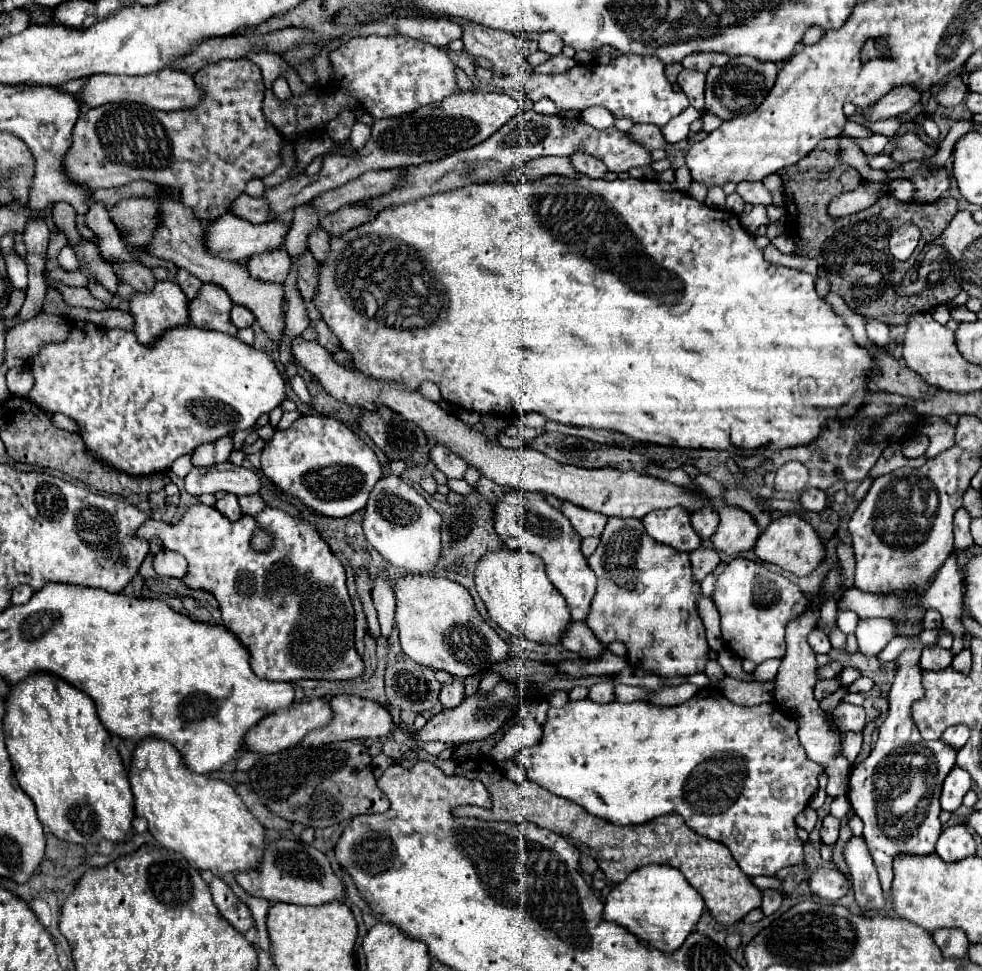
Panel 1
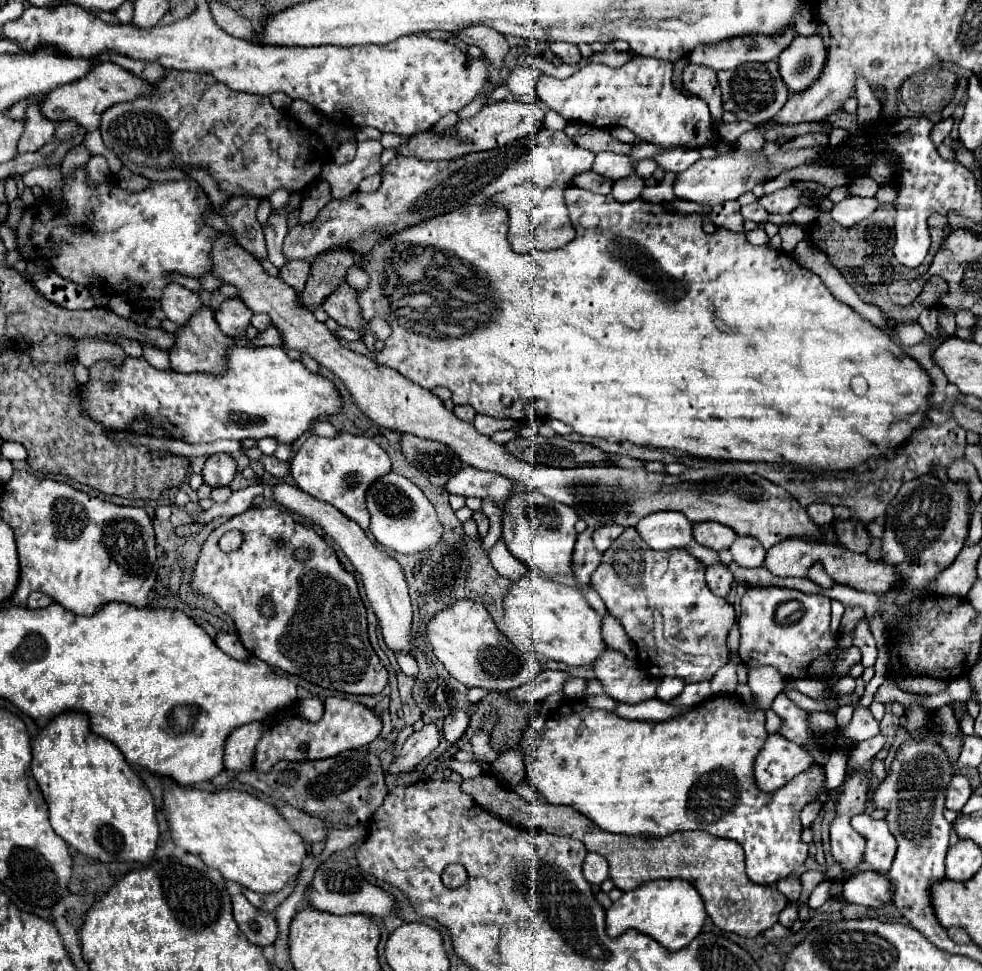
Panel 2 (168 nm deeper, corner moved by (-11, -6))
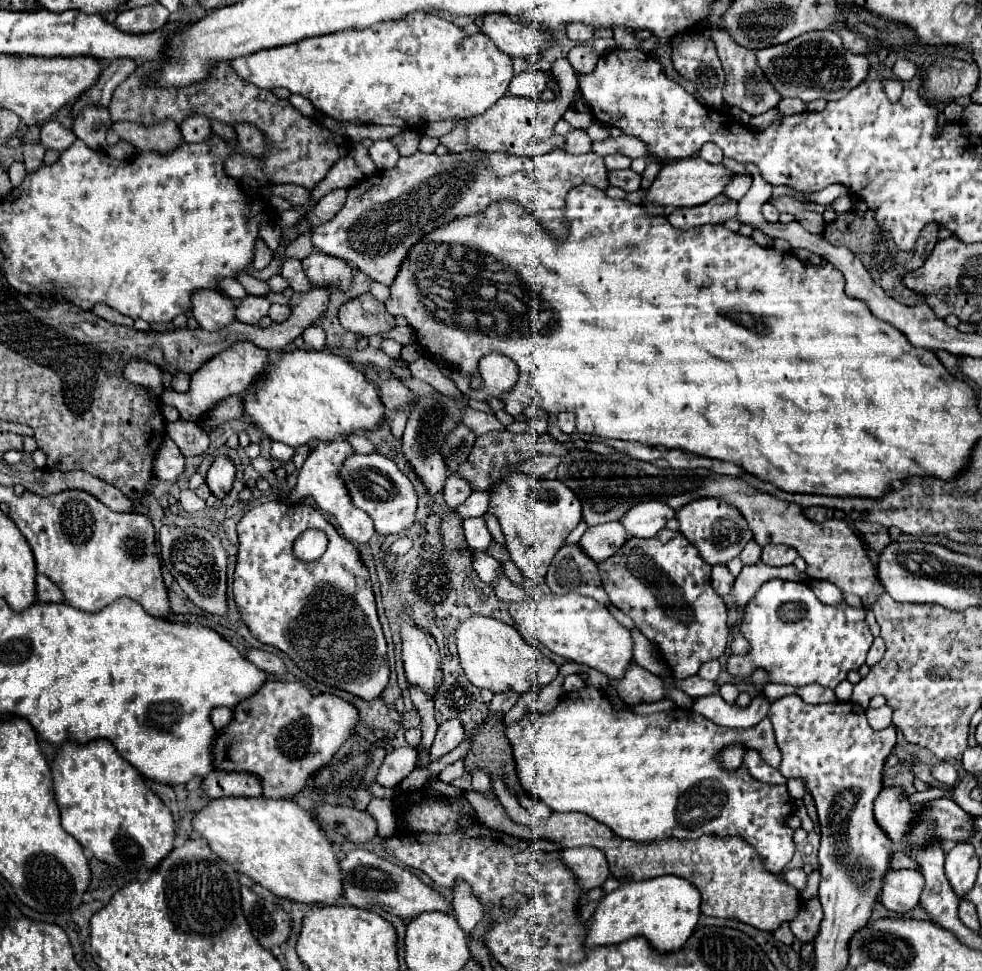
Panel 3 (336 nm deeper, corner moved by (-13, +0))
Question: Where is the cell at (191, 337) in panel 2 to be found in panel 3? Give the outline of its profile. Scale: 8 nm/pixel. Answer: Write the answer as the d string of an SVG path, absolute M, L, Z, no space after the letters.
M234 342L230 348L222 350L220 354L212 356L208 362L204 362L192 376L190 376L190 390L182 394L170 394L170 398L162 398L164 404L176 406L180 410L182 420L200 420L200 416L218 400L224 400L226 396L242 392L246 386L250 386L256 376L262 372L266 364L268 352L262 348L256 348L252 342Z

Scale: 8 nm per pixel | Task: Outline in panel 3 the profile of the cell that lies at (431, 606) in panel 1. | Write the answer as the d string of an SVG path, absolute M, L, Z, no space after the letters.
M470 616L462 620L454 630L454 640L466 678L474 686L488 688L494 694L510 690L518 694L538 692L560 674L558 666L540 650L530 646L516 628L488 616Z

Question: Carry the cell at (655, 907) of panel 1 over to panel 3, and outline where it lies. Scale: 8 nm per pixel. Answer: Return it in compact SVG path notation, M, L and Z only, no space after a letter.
M668 874L668 876L658 876L652 880L642 880L642 882L628 882L628 884L620 884L614 892L606 894L600 900L594 916L588 922L586 946L620 944L620 942L640 934L640 936L646 936L658 952L666 954L666 952L672 952L672 950L678 950L684 946L684 942L692 936L698 918L700 918L700 894L698 894L696 886L686 882L684 878L676 878L676 876Z

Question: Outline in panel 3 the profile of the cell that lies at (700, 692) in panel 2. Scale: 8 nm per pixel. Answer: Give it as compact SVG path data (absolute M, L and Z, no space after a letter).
M714 660L714 662L710 662L710 664L704 664L702 670L698 670L698 676L716 682L716 680L720 678L720 662Z

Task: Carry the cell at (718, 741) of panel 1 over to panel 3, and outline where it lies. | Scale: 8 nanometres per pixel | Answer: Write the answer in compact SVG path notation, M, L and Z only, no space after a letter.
M584 686L578 692L564 694L550 714L528 712L516 724L506 728L506 736L512 744L520 784L550 810L584 812L606 824L616 836L638 842L656 842L664 838L696 840L702 834L740 836L758 852L764 868L772 874L782 874L784 866L794 856L794 828L786 824L786 818L794 812L794 800L786 786L750 780L744 770L730 772L716 758L726 746L742 744L748 749L756 749L770 766L779 767L782 755L768 718L756 726L740 730L722 728L702 714L682 708L638 716L626 710L616 710L600 688Z

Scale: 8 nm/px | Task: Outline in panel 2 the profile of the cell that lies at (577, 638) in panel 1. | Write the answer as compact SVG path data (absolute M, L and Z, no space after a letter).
M612 648L594 662L594 674L602 682L604 692L616 702L638 704L656 694L656 680L652 680L636 660L628 660Z

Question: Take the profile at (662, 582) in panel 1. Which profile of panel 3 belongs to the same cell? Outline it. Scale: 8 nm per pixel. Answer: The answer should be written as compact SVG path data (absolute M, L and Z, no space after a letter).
M660 530L654 538L630 538L624 546L610 556L608 560L598 564L602 586L610 596L610 602L628 614L634 620L634 626L654 644L658 646L664 662L672 670L672 676L682 680L690 678L698 672L704 662L718 660L728 646L730 640L730 624L728 624L728 606L724 598L718 596L710 584L712 566L702 560L696 546L690 544L680 532Z

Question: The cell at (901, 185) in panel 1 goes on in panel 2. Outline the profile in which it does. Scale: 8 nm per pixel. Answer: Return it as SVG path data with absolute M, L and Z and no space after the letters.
M882 184L882 186L878 188L878 192L876 192L874 198L878 198L878 202L894 202L896 196L898 196L898 192L896 192L894 186L890 186L890 184Z

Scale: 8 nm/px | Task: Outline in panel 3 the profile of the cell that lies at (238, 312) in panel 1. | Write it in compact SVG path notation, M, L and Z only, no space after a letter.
M272 304L268 310L268 316L272 318L272 322L282 322L290 316L290 308L284 304Z

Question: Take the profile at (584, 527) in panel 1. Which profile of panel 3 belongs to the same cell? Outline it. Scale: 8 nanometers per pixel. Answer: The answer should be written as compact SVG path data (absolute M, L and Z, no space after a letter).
M606 522L606 524L588 528L578 544L582 546L582 550L586 554L590 554L590 558L594 562L602 562L602 560L610 558L610 554L616 554L618 546L622 546L622 542L626 542L626 538L628 538L628 534L626 534L626 528L622 526L622 522Z

